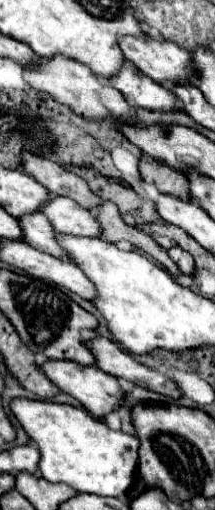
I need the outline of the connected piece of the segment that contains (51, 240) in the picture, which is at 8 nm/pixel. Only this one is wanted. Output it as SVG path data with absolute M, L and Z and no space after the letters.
M29 213L29 215L21 217L19 223L25 233L25 241L31 247L45 251L57 259L71 261L69 253L65 253L65 249L61 249L61 245L57 245L57 231L53 229L51 221L43 213Z

